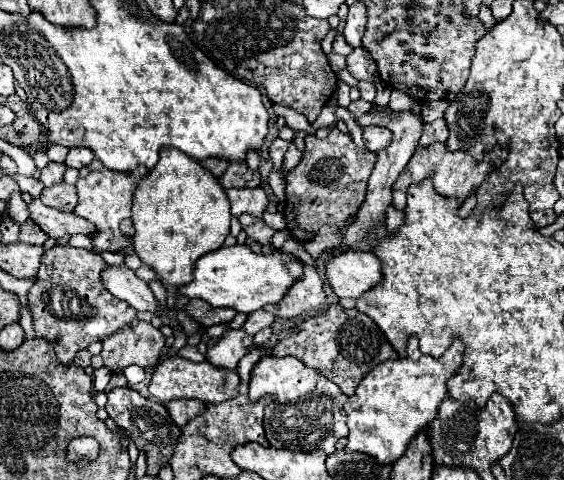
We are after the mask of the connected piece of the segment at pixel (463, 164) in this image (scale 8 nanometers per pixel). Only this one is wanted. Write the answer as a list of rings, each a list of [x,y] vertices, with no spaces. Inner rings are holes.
[[[432,143],[428,147],[418,147],[418,151],[412,155],[410,163],[406,165],[406,169],[400,173],[400,177],[396,179],[396,183],[392,185],[392,195],[394,195],[394,207],[404,209],[406,207],[406,191],[410,185],[426,179],[428,175],[434,179],[434,189],[438,193],[442,193],[444,197],[454,197],[460,203],[464,203],[464,199],[468,197],[470,191],[474,191],[476,187],[480,187],[480,183],[484,181],[484,171],[488,169],[486,161],[476,161],[472,155],[466,155],[466,151],[450,151],[446,147],[446,143]]]

